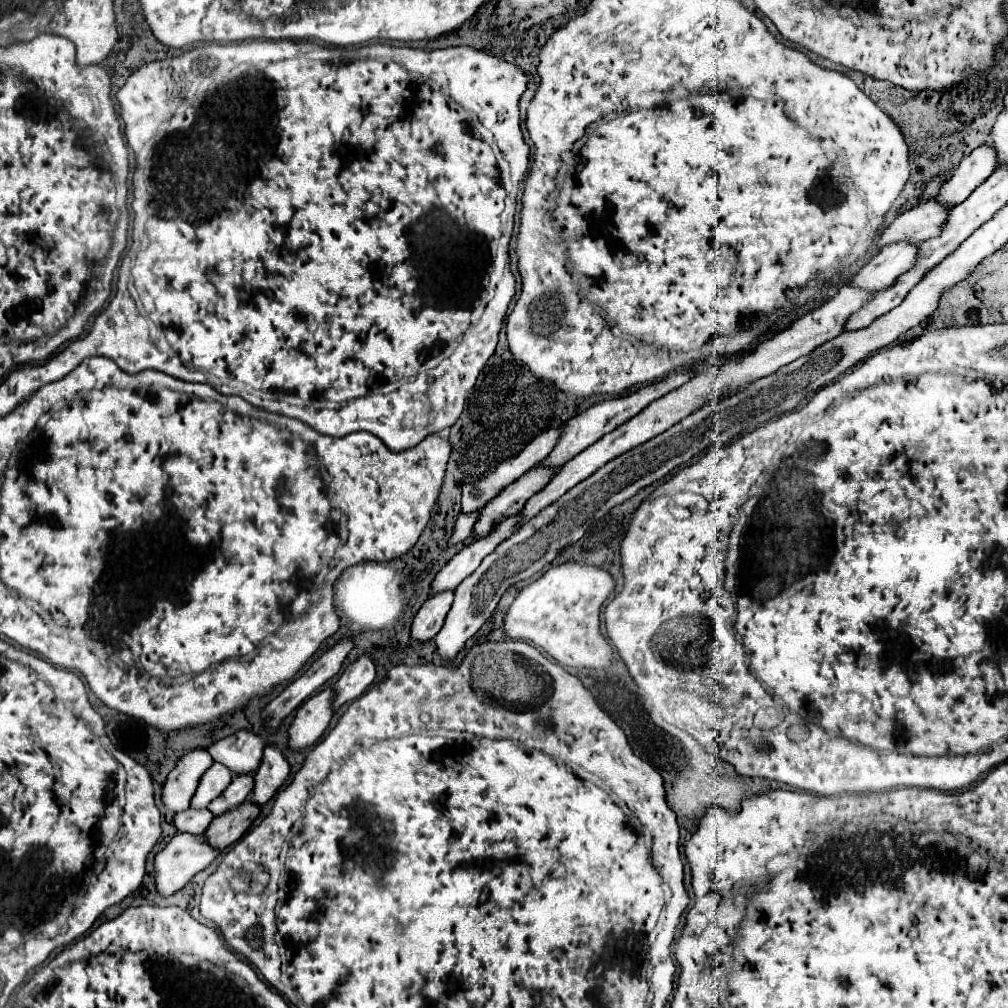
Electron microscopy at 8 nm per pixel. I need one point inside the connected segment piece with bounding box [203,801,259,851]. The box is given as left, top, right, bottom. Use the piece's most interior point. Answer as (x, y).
(231, 826)

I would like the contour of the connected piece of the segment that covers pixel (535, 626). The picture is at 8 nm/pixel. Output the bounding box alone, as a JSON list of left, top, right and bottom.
[503,561,613,674]

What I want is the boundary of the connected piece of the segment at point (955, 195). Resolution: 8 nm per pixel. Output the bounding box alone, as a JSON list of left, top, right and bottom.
[935,143,997,207]

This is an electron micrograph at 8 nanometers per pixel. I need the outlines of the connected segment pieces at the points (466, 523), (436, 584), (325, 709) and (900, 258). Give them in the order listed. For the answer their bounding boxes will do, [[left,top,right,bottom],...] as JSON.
[[449,513,479,545],[431,515,517,595],[287,689,333,751],[851,243,917,291]]

